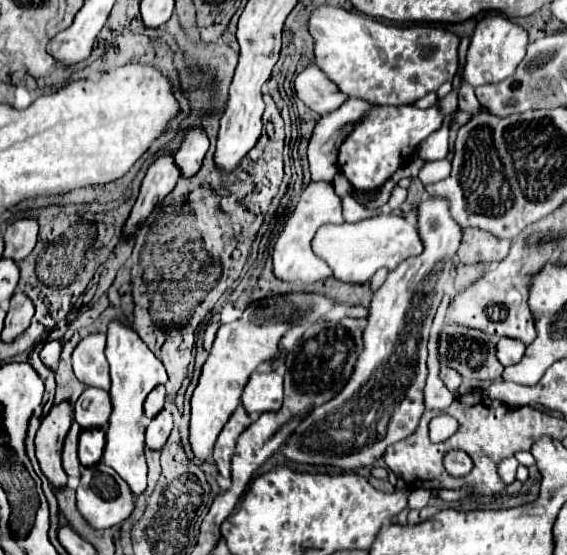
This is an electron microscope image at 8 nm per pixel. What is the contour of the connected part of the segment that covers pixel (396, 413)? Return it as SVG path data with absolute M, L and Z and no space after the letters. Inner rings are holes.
M425 195L417 205L417 231L423 241L423 253L405 263L399 263L395 271L389 273L383 287L379 287L373 295L371 309L369 309L369 325L363 331L365 349L357 359L355 371L347 381L345 389L331 399L329 403L315 407L295 429L289 437L291 445L283 449L293 461L305 463L323 463L323 465L337 465L341 469L357 469L373 465L391 443L397 443L415 431L421 415L423 415L423 387L427 379L427 339L429 327L435 317L435 311L443 299L443 283L451 269L453 259L457 259L457 249L461 245L461 227L451 219L447 199L433 199Z

